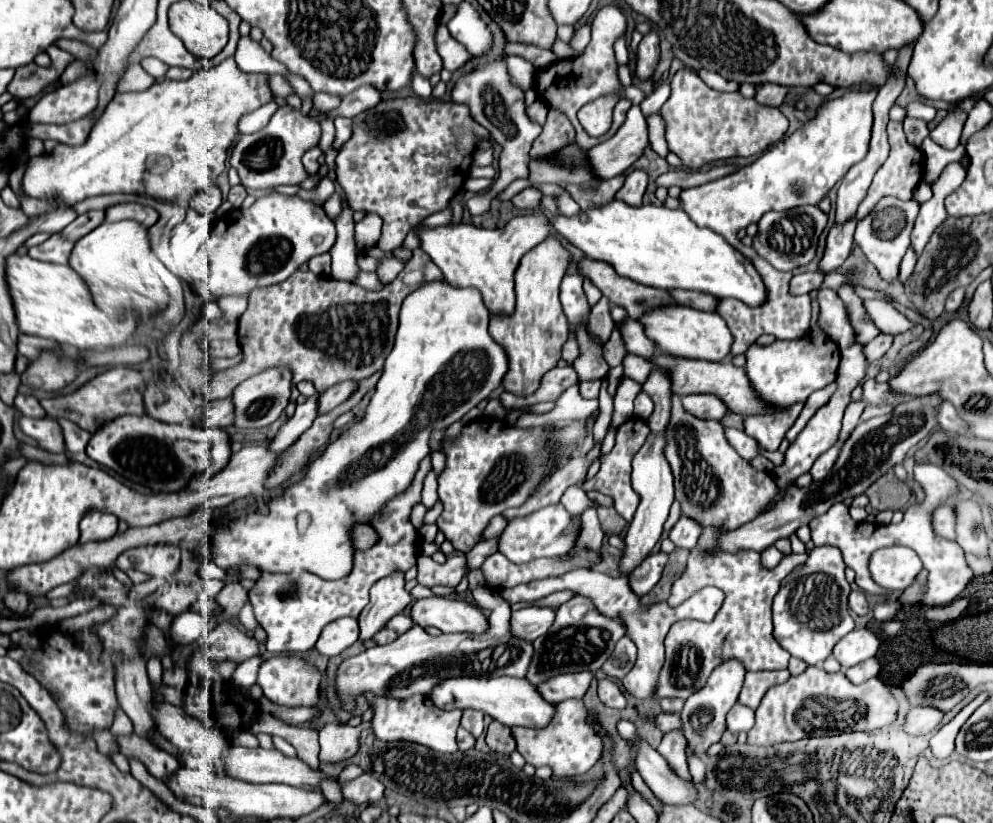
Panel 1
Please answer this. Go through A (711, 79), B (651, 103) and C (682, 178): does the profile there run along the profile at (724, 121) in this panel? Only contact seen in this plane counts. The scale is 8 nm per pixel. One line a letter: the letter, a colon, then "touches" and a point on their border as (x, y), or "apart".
A: touches (712, 87)
B: touches (668, 97)
C: touches (693, 169)

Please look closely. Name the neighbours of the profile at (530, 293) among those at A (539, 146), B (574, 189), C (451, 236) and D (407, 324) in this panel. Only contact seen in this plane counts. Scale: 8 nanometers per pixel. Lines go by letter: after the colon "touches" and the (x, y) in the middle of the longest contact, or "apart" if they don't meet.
A: apart
B: apart
C: touches (513, 282)
D: touches (500, 346)

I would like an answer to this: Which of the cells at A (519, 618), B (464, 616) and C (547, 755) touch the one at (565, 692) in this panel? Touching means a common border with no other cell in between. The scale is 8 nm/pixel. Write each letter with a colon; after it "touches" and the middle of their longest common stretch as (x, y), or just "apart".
A: apart
B: apart
C: touches (566, 699)

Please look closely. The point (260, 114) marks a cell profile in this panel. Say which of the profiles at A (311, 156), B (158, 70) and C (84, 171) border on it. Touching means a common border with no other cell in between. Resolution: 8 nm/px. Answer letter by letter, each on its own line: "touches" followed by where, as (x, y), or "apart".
A: apart
B: apart
C: touches (250, 112)

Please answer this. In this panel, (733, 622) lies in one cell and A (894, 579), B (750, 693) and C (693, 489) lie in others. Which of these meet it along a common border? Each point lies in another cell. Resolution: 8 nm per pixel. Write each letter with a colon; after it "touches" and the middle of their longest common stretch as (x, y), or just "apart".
A: apart
B: touches (766, 670)
C: touches (714, 525)

